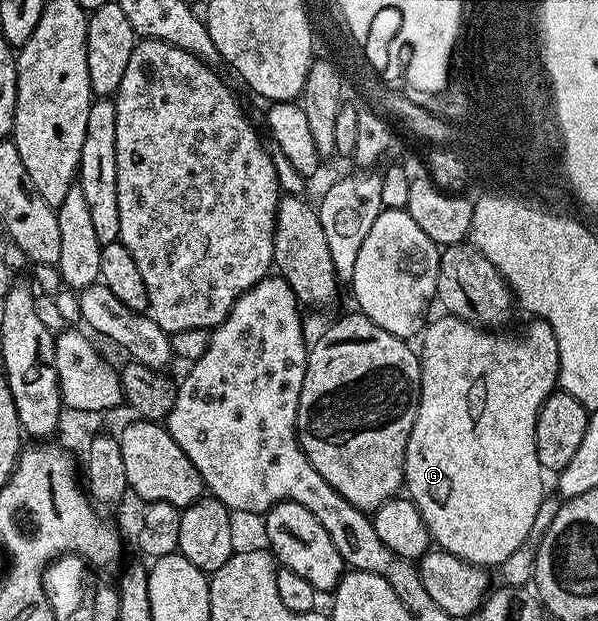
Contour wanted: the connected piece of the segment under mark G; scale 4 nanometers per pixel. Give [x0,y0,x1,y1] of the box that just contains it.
[403,316,561,568]

